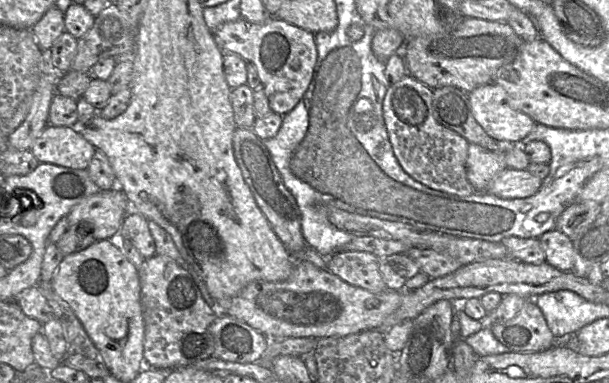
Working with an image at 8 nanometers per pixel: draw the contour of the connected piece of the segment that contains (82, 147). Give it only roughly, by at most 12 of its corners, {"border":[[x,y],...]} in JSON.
{"border":[[48,124],[30,151],[40,163],[87,169],[96,148],[76,127]]}

